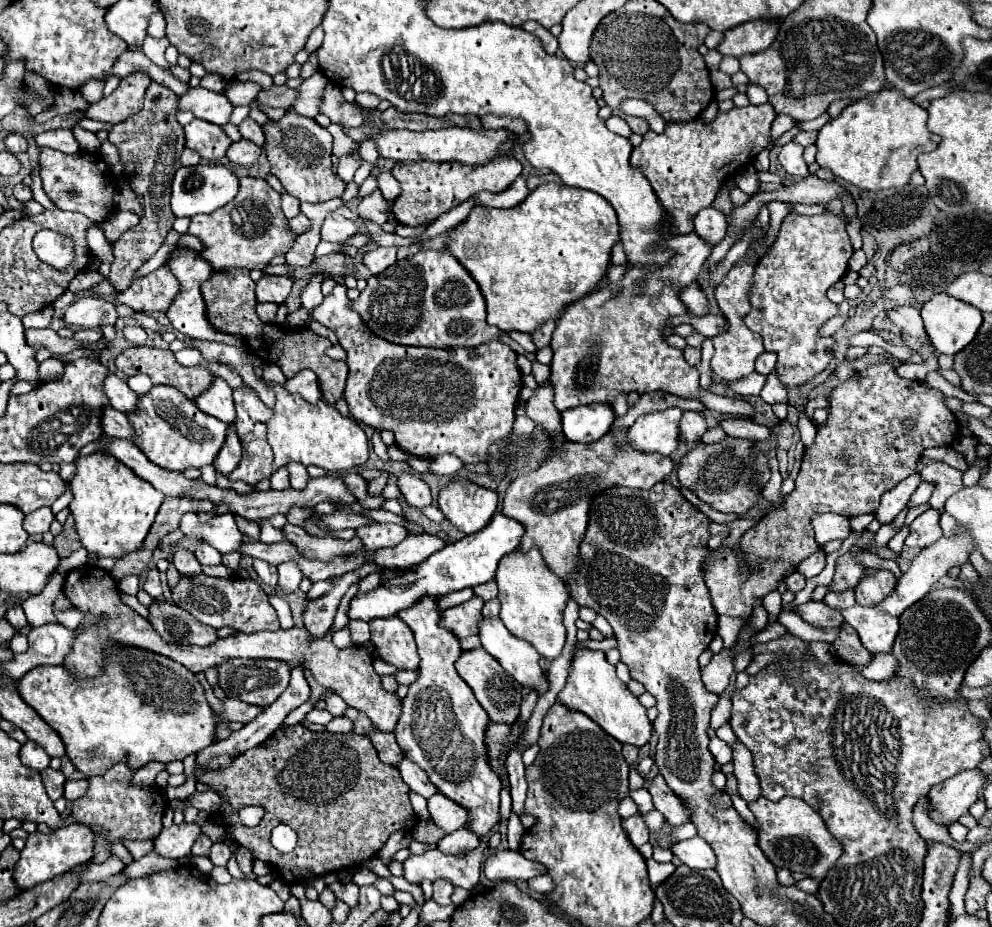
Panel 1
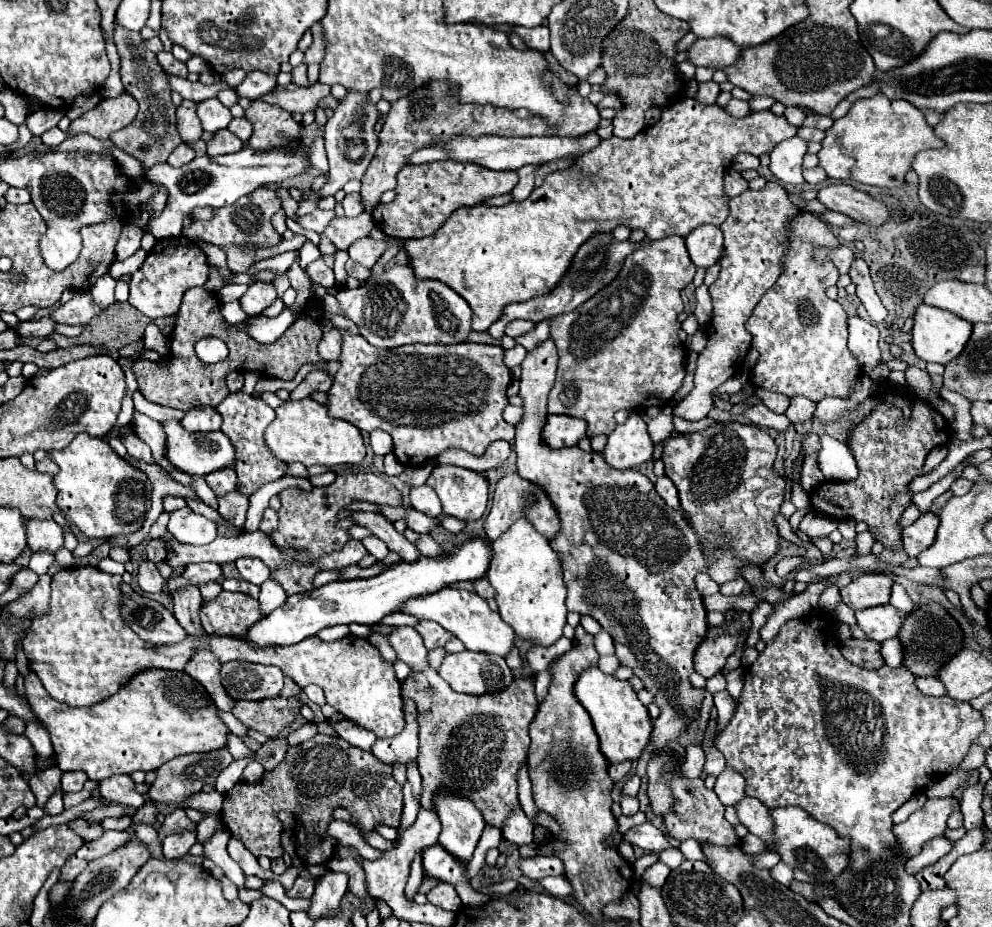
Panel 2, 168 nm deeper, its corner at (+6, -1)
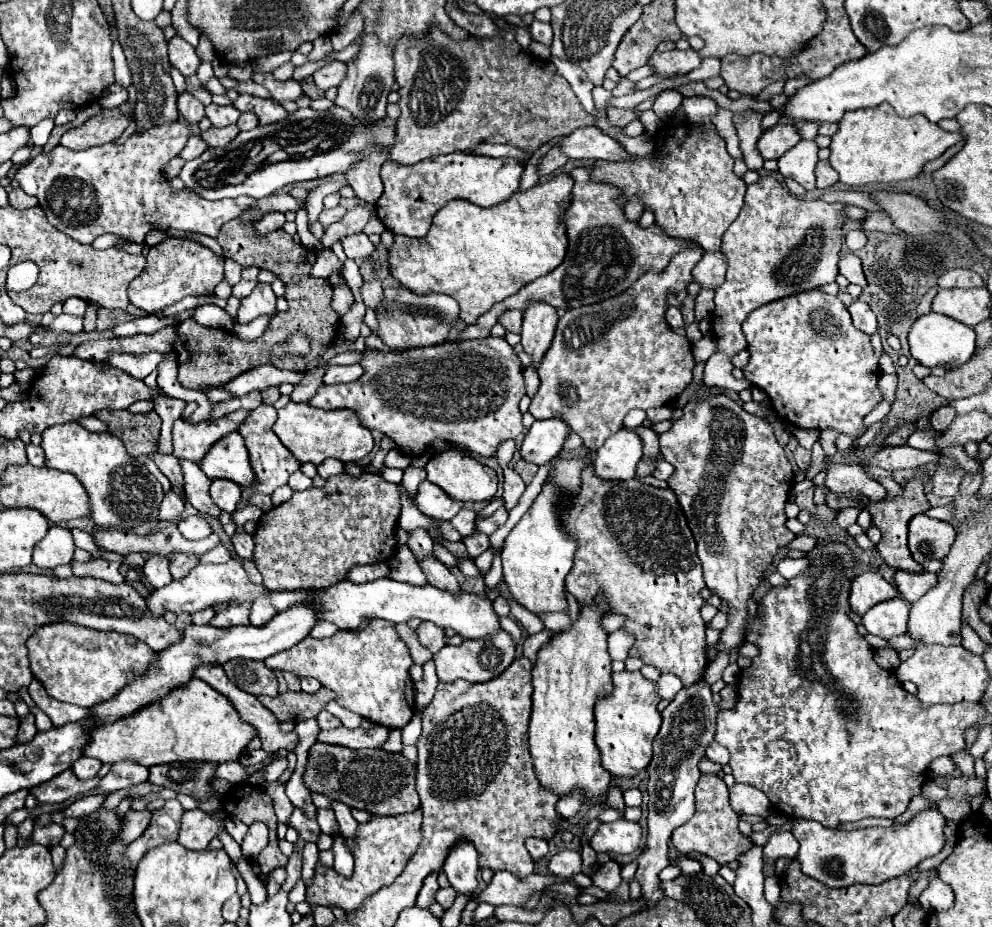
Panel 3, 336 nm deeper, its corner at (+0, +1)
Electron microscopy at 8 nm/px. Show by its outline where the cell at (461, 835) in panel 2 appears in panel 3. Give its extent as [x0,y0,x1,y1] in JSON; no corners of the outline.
[442,842,478,896]

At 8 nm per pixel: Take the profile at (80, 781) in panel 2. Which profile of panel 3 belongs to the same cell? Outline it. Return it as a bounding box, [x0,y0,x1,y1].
[72,756,102,780]

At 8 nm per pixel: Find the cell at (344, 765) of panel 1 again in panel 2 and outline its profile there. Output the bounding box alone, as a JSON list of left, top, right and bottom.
[222,734,402,864]

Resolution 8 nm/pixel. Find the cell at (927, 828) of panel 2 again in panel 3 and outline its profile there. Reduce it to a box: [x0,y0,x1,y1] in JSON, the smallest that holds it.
[794,810,946,888]

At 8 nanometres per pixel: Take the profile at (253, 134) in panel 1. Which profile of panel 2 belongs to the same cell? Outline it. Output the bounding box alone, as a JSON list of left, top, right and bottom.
[228,118,252,144]

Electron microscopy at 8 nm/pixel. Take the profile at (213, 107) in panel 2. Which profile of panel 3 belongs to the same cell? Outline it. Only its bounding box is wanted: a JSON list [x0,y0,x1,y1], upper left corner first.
[206,104,240,128]

